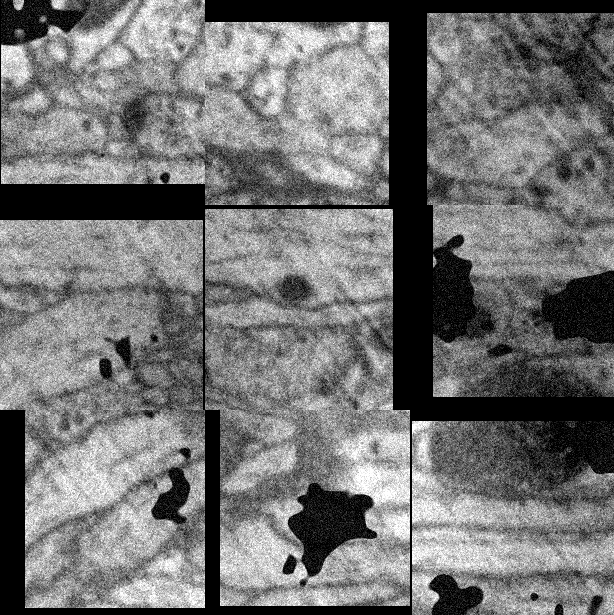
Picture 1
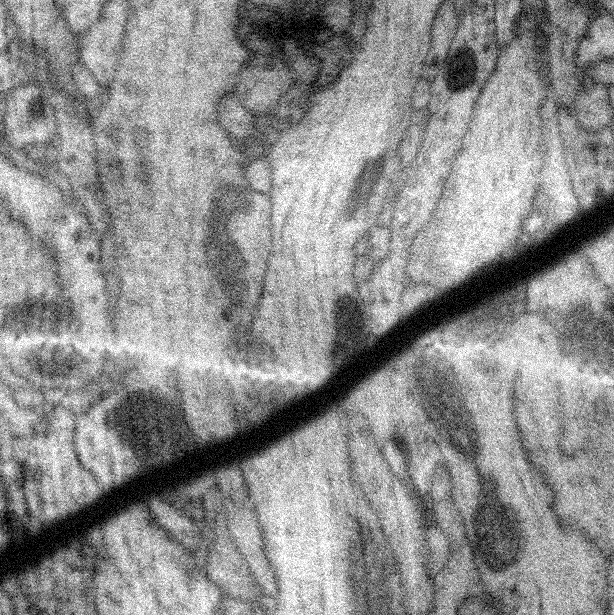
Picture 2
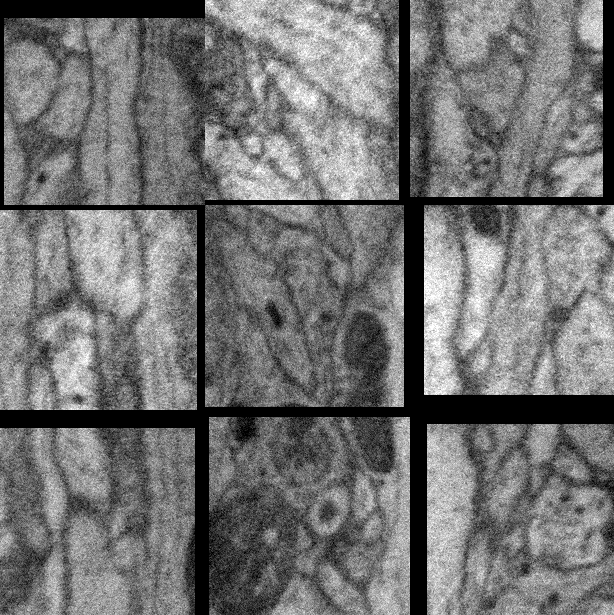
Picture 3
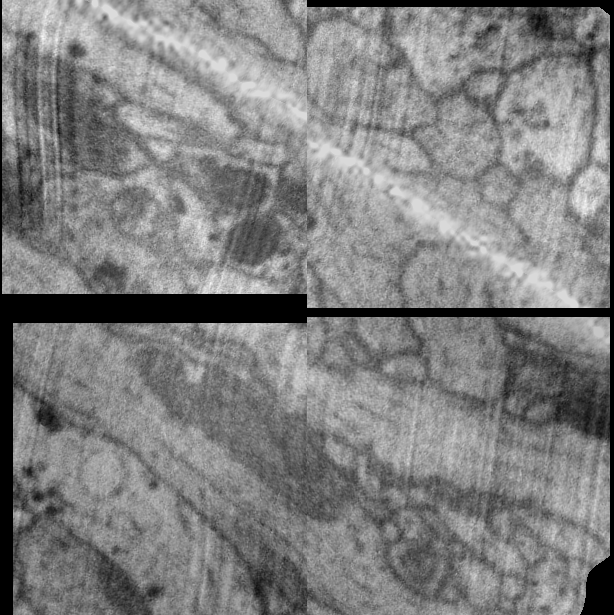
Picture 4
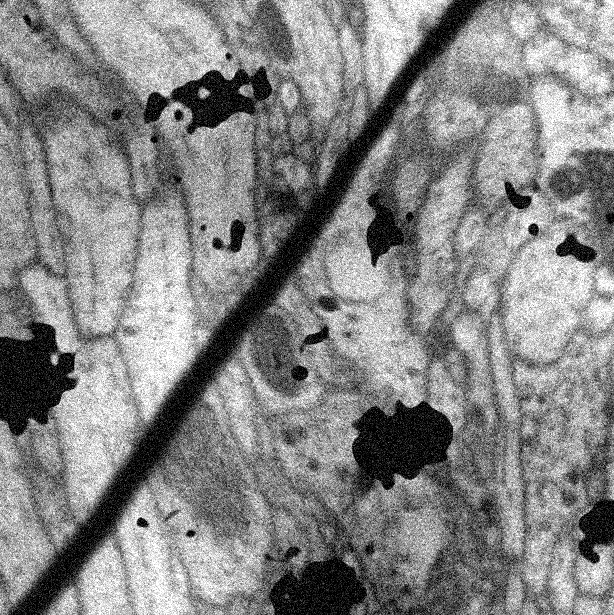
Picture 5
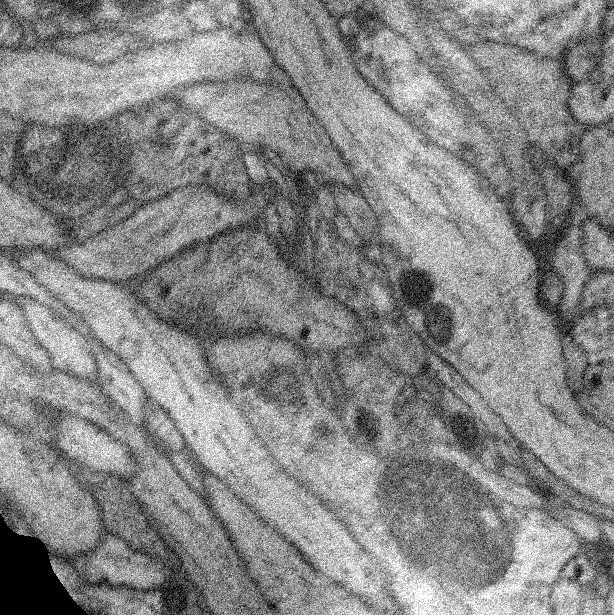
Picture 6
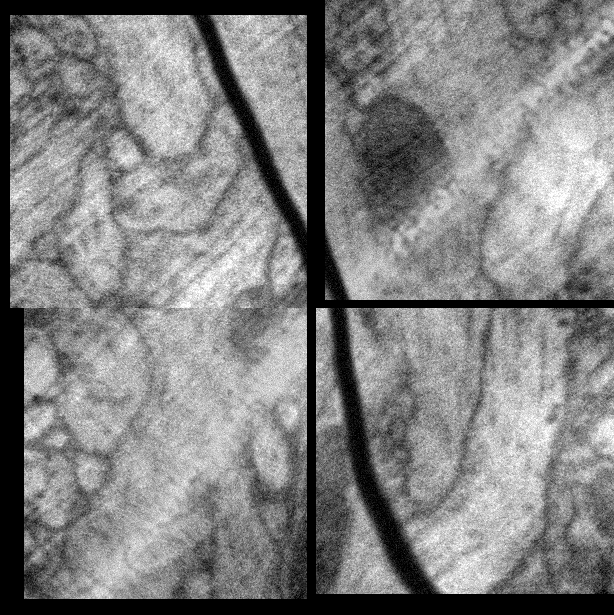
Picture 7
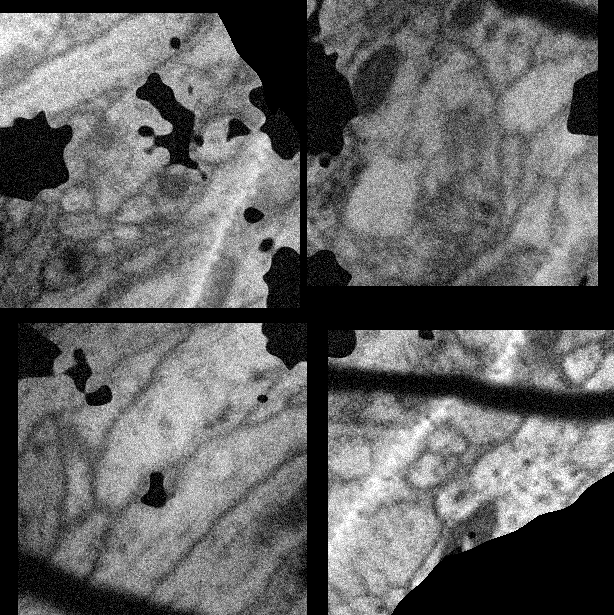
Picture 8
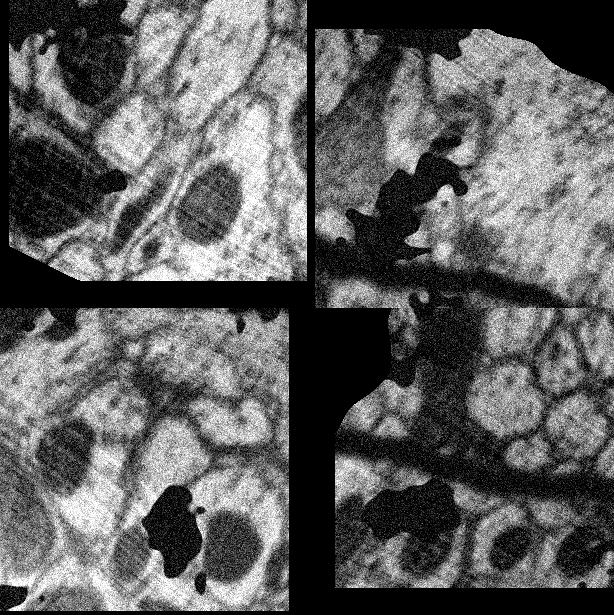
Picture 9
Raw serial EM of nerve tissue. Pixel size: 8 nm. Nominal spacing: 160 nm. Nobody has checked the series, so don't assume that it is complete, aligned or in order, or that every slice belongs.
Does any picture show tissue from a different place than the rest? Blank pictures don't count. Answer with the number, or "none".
9

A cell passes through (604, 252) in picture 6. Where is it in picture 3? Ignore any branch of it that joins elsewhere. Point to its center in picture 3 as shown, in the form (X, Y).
(567, 463)

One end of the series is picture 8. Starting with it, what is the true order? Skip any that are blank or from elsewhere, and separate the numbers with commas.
8, 5, 1, 6, 3, 4, 7, 2

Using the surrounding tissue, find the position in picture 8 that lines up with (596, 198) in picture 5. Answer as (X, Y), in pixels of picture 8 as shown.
(463, 517)

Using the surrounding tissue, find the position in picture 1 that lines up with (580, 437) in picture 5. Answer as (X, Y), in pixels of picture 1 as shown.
(500, 48)

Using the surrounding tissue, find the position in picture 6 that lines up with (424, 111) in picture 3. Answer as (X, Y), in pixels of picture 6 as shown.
(323, 50)

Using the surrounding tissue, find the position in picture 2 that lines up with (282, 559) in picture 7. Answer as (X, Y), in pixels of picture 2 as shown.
(422, 610)

